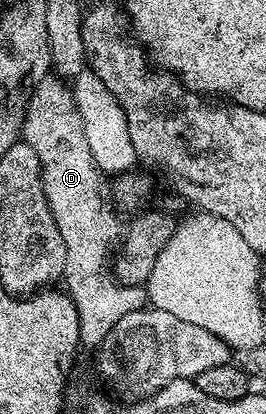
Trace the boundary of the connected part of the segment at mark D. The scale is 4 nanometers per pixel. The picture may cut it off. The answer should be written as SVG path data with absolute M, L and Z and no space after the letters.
M42 77L37 83L26 105L21 138L32 145L40 159L44 197L48 197L56 229L60 229L60 237L64 237L64 287L78 310L82 339L101 341L117 321L134 310L145 308L148 296L145 286L120 283L114 276L112 256L123 238L124 227L118 224L119 212L107 188L106 191L102 188L104 175L98 170L92 149L88 149L73 90L58 77Z

